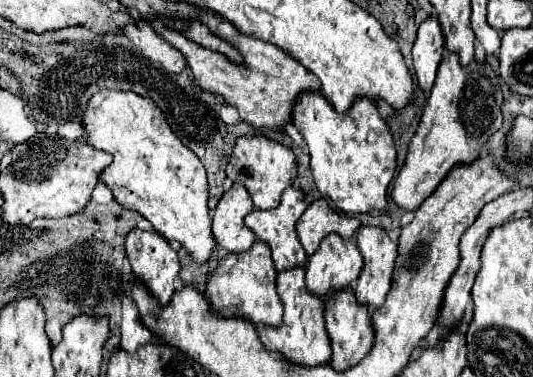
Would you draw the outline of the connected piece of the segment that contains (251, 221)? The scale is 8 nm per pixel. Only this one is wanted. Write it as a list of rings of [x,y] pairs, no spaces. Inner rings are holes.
[[[286,188],[284,194],[282,194],[282,202],[278,208],[274,210],[254,210],[246,216],[246,226],[266,244],[270,244],[272,248],[272,260],[276,264],[276,270],[282,272],[282,270],[290,270],[290,268],[296,268],[296,266],[304,266],[306,264],[306,252],[298,240],[298,234],[296,234],[296,222],[300,220],[302,212],[308,208],[308,202],[306,202],[306,196],[302,190],[298,188]]]

